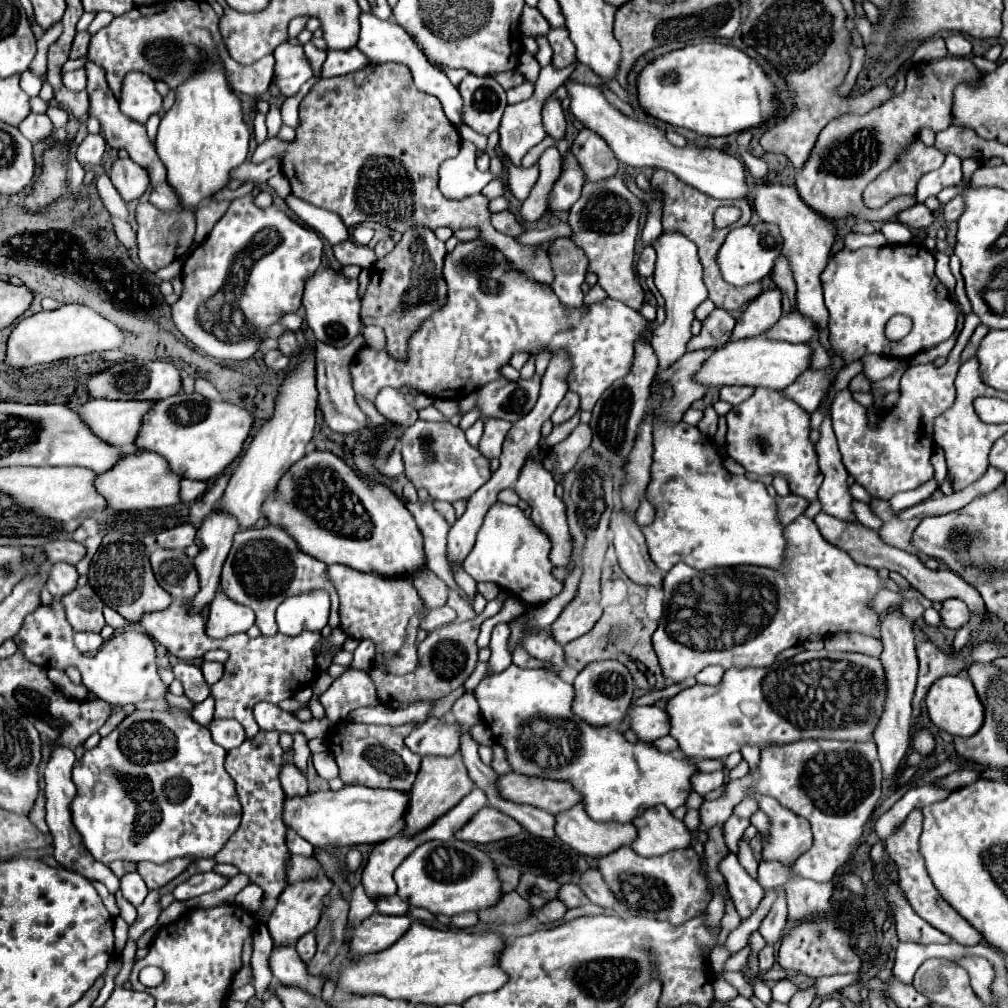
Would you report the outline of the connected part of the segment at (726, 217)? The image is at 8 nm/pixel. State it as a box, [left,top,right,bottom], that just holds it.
[714,206,740,228]

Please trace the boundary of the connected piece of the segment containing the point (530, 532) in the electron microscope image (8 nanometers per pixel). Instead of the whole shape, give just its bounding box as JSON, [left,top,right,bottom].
[464,502,564,608]

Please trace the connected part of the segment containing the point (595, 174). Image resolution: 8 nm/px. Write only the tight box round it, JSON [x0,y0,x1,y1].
[572,128,618,180]

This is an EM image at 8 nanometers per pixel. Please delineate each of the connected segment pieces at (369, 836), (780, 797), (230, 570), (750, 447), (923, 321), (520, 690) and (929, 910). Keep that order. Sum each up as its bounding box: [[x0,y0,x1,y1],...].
[[284,786,410,846],[700,740,882,882],[222,526,338,636],[726,388,822,502],[820,242,958,362],[474,664,698,822],[886,810,984,946]]

